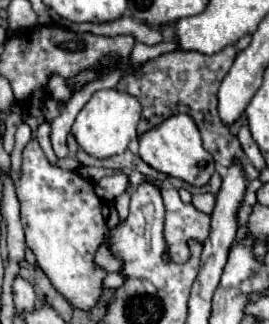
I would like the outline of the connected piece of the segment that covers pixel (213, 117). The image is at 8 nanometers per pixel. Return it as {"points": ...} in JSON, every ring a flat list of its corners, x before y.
{"points":[[226,46,222,52,214,56,176,50,162,54,154,60,148,60,140,66,140,70,124,76,116,88,136,96,142,102,142,122,138,126,138,134,154,128,156,124,164,122,172,114,186,112,194,118,196,126,200,128,204,148,212,154,216,162,220,162,222,166,230,166,234,164,234,160,242,160,244,150,240,146,240,140,238,136,232,136,230,126,220,120,218,98,216,98,218,86,226,76,226,72,230,70,236,54,238,54,236,46]]}

